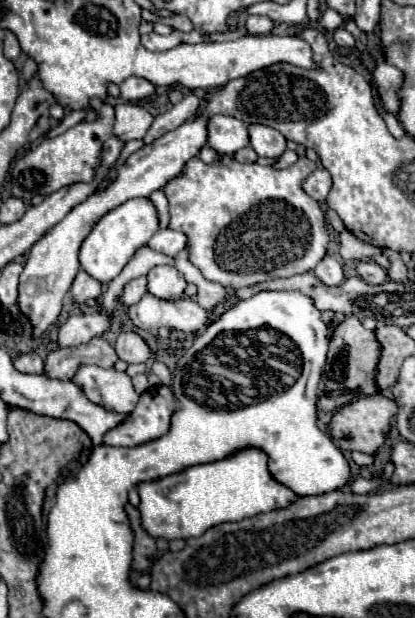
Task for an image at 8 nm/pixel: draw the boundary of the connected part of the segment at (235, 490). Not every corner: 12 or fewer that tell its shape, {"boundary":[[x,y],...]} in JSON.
{"boundary":[[259,449],[137,485],[153,539],[285,509]]}

